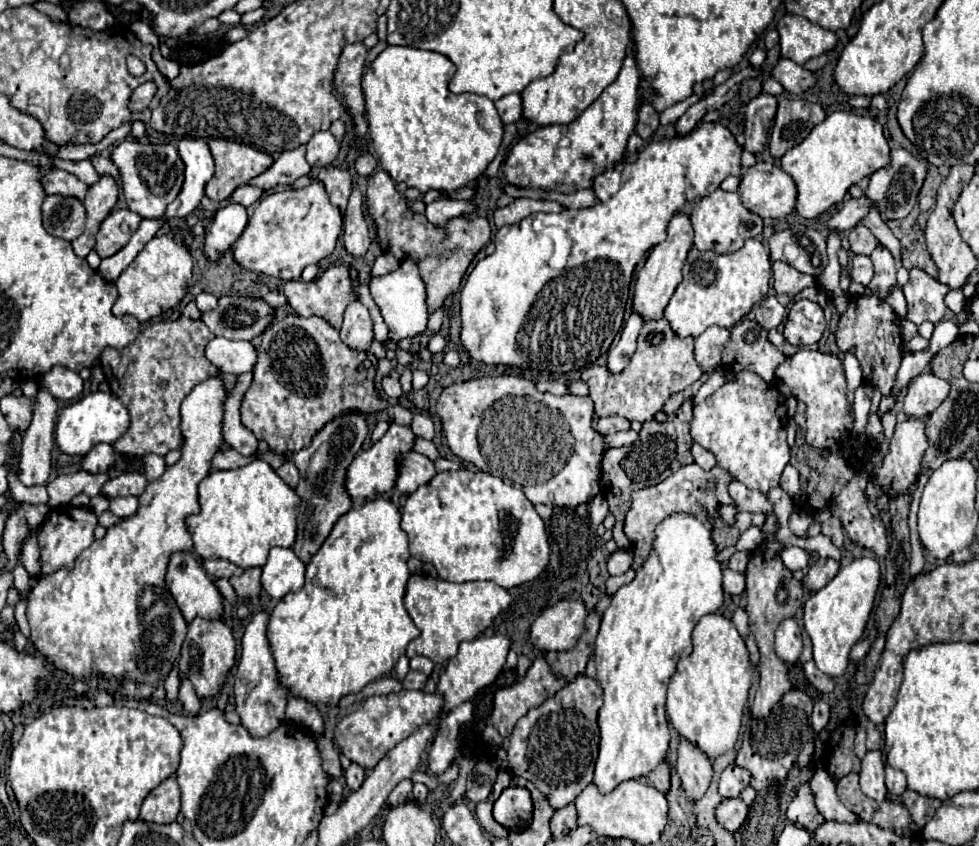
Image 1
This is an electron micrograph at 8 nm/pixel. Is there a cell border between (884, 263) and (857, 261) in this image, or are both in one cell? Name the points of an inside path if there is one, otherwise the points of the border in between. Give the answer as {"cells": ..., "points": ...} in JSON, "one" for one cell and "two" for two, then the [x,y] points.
{"cells":"two","points":[[867,286],[872,281],[874,275],[874,267],[870,255]]}

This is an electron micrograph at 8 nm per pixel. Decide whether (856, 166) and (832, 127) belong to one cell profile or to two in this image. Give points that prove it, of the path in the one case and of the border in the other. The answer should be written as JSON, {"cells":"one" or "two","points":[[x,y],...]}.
{"cells":"one","points":[[848,139]]}

